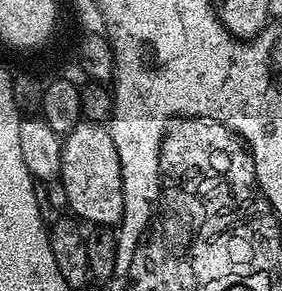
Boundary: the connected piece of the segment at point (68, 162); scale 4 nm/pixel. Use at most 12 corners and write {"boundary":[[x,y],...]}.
{"boundary":[[107,128],[62,141],[58,185],[81,222],[124,220],[122,167]]}

